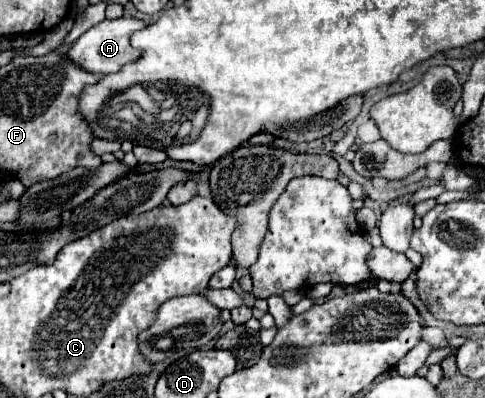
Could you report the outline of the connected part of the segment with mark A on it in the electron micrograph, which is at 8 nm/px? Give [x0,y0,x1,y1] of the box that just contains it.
[68,17,148,73]

